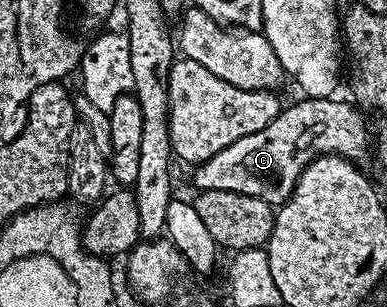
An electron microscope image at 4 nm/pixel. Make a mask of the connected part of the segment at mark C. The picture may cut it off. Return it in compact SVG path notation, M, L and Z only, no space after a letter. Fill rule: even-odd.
M329 97L299 100L303 101L288 109L286 106L268 125L261 127L261 131L253 131L253 135L229 143L229 147L217 151L213 159L205 159L194 166L196 190L253 195L272 207L278 207L289 200L304 167L316 157L334 155L356 163L370 158L369 129L367 133L364 114L354 104L346 105L340 99Z

